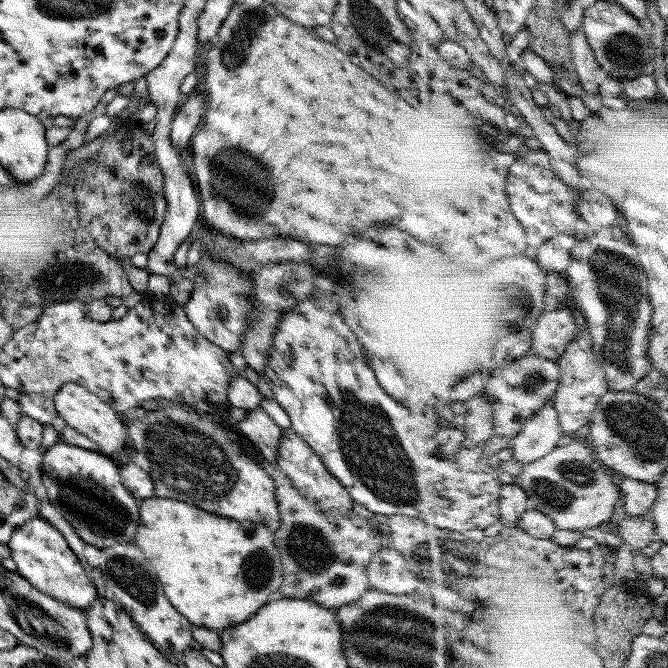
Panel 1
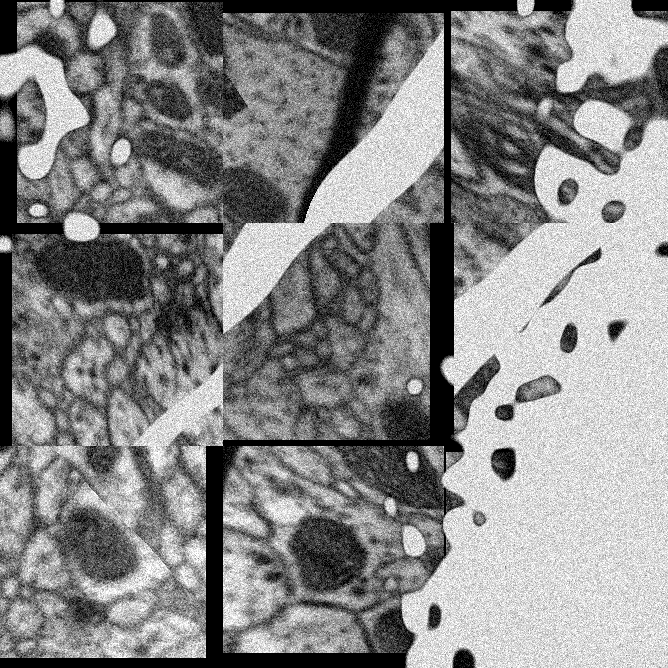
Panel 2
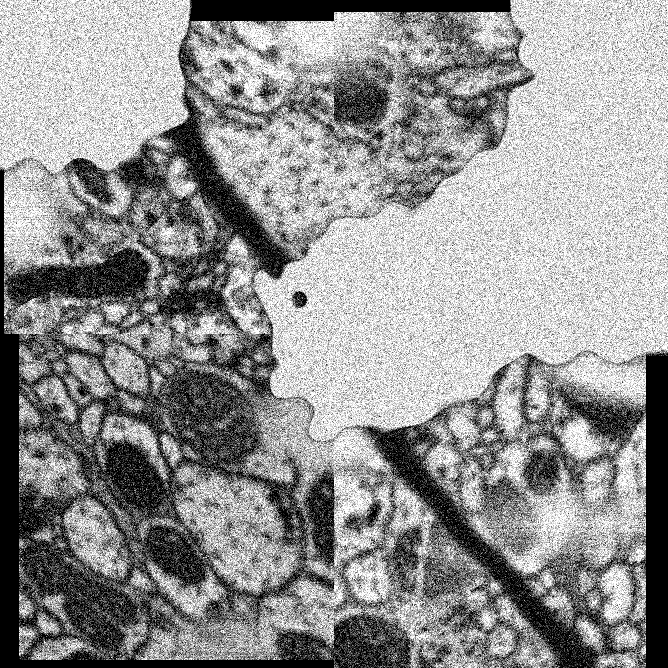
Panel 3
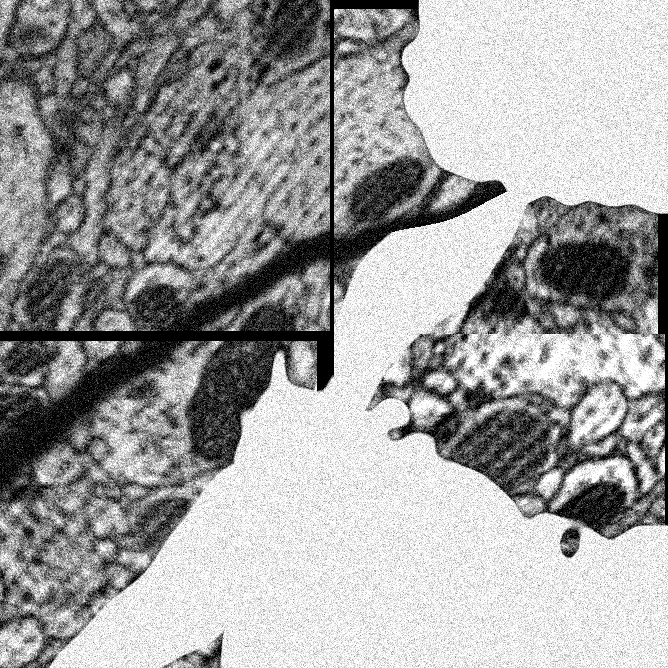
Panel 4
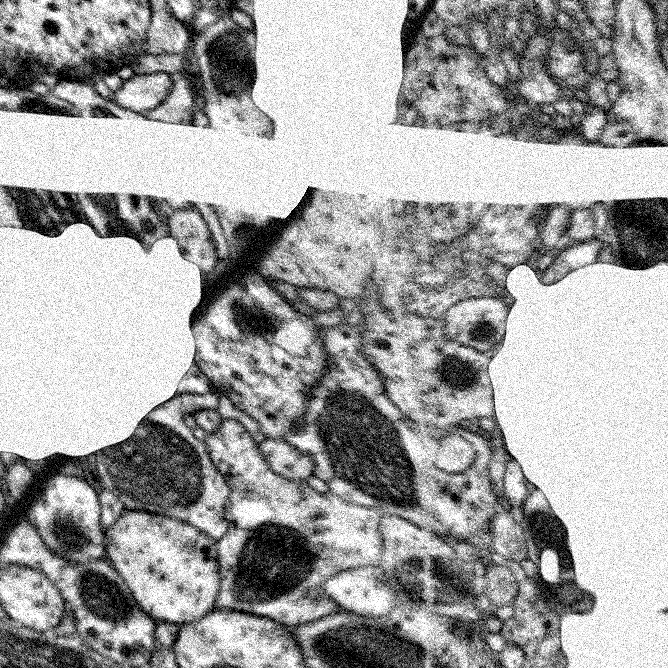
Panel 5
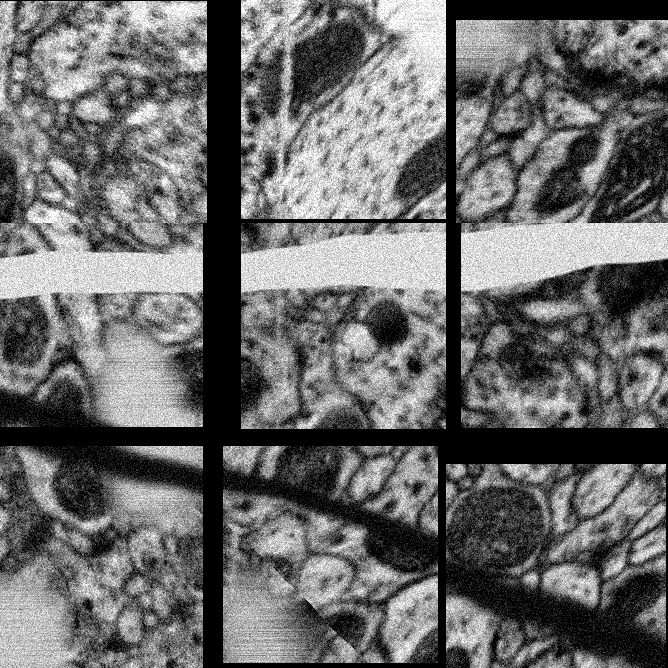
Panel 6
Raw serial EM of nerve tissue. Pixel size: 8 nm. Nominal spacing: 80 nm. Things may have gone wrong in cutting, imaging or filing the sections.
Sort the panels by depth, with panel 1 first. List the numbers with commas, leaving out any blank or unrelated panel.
1, 4, 3, 2, 5, 6

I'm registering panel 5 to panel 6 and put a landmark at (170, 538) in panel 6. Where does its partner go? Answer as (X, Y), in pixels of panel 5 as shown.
(480, 568)

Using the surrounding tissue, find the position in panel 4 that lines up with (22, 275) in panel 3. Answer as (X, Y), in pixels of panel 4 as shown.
(626, 249)

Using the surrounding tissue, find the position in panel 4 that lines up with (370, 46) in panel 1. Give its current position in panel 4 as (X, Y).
(297, 33)

